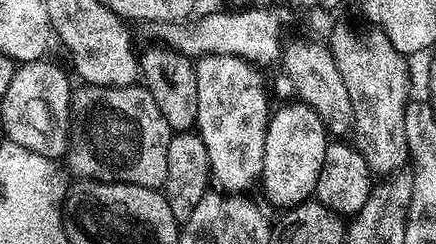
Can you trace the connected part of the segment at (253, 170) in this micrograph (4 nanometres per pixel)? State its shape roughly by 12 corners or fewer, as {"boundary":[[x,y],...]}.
{"boundary":[[195,61],[196,132],[211,181],[260,180],[272,104],[261,69]]}

